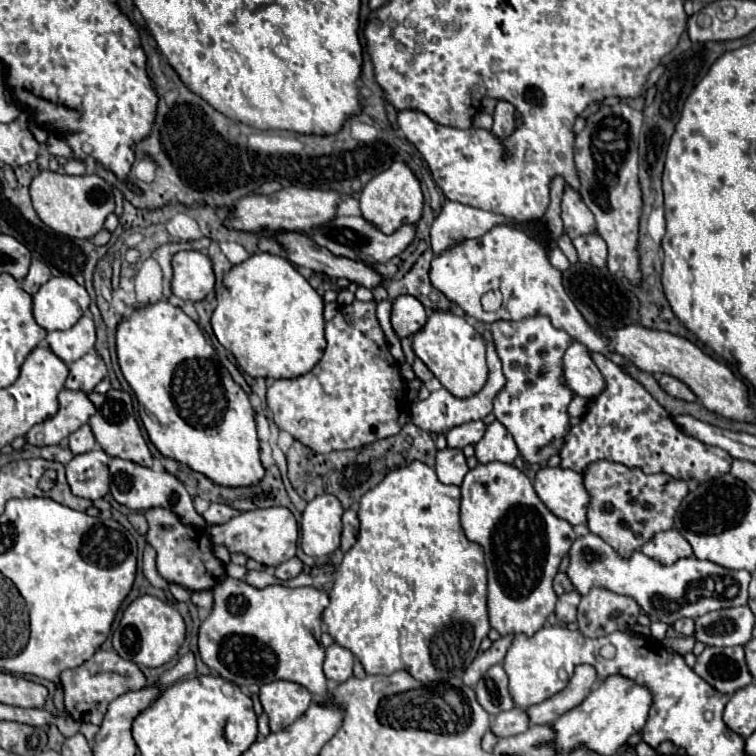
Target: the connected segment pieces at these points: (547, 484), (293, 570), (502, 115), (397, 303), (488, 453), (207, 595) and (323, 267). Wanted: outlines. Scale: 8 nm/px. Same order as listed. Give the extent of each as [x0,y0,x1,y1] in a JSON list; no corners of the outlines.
[[534,467,590,525],[274,557,304,581],[492,101,516,139],[390,295,426,339],[476,421,518,463],[191,590,213,611],[274,231,382,289]]

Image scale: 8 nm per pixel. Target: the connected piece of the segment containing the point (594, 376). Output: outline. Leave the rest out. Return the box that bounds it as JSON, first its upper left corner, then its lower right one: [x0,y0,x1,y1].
[566,341,606,399]

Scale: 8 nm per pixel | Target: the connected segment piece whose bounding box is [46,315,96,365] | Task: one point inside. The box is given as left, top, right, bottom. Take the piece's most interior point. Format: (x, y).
(68, 345)

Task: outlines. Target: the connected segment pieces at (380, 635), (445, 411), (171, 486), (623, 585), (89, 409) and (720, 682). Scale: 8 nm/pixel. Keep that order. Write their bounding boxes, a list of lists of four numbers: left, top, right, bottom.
[[324,461,490,681],[410,331,502,433],[110,457,206,527],[566,535,750,625],[26,389,96,447],[694,647,754,695]]

